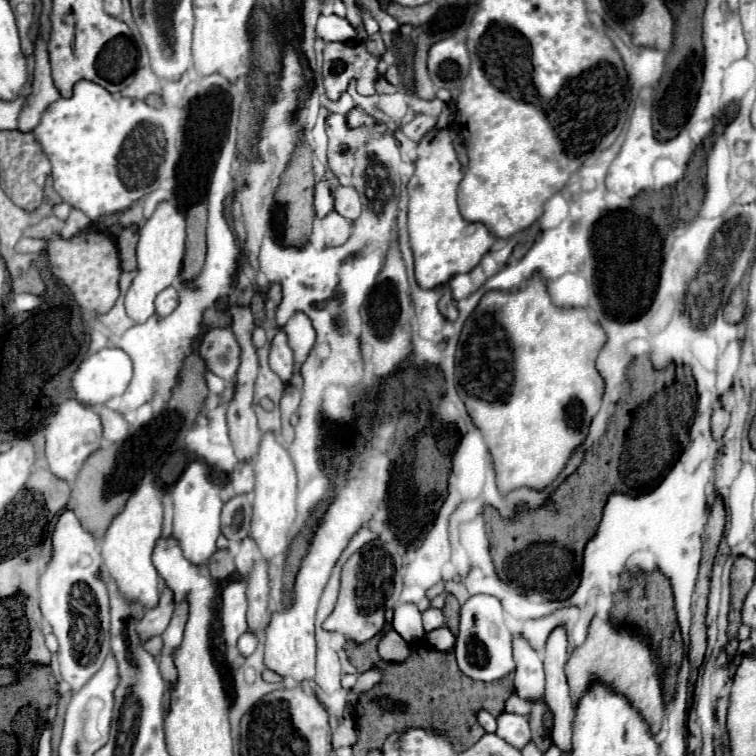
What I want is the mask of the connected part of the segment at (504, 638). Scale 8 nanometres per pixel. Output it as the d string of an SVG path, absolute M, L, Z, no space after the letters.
M473 595L461 605L461 625L455 643L455 655L459 669L479 681L495 681L505 677L515 669L515 661L511 655L511 633L505 627L505 617L501 603L491 595Z

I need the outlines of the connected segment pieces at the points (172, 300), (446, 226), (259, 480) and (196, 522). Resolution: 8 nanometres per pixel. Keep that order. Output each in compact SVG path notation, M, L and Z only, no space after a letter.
M175 287L163 289L155 299L155 309L157 309L159 317L167 317L177 305L179 305L179 295L177 295Z
M449 129L427 135L417 149L415 175L407 183L409 193L409 243L415 257L415 279L421 289L445 285L453 275L469 273L491 249L493 235L481 223L469 223L459 215L457 183L463 179L461 163L451 143Z
M273 431L263 433L261 447L255 457L255 497L253 497L253 523L251 537L259 545L259 551L265 559L273 559L287 551L287 531L297 517L297 485L295 485L295 467L289 457L289 451L277 441Z
M193 461L171 491L173 491L173 537L177 539L189 563L205 567L211 555L217 551L215 543L219 537L219 513L223 507L219 499L219 485L211 481L209 467L203 461Z

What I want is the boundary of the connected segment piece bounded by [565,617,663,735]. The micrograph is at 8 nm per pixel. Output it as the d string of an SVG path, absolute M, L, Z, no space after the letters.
M593 619L589 627L587 641L575 649L565 665L565 675L569 679L569 691L573 695L573 707L577 707L583 693L591 687L591 683L609 685L611 691L625 695L629 703L641 713L645 723L649 723L651 735L655 735L661 727L663 719L663 699L661 699L661 683L657 677L657 665L653 651L649 645L637 637L629 629L615 629L609 621Z

